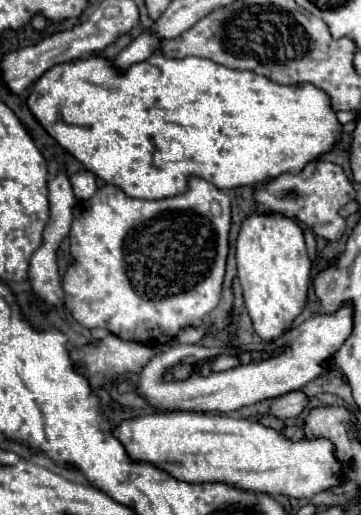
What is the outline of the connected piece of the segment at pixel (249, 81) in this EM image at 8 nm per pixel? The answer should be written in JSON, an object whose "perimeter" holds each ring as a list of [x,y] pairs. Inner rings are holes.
{"perimeter":[[[155,54],[155,66],[151,62],[139,62],[133,64],[129,70],[119,72],[115,70],[105,58],[99,56],[89,56],[85,60],[75,60],[69,64],[57,64],[51,70],[47,70],[33,86],[33,92],[27,98],[27,106],[33,112],[33,116],[43,124],[43,128],[67,150],[71,152],[87,170],[95,172],[99,178],[103,178],[105,182],[115,184],[117,188],[121,188],[127,196],[133,198],[145,198],[145,200],[159,200],[159,198],[167,198],[167,196],[175,196],[175,194],[183,194],[187,190],[187,180],[189,176],[199,176],[211,184],[215,184],[221,190],[227,188],[237,188],[237,186],[251,186],[257,182],[265,182],[271,178],[277,178],[279,174],[285,172],[301,172],[311,160],[317,160],[321,154],[329,152],[335,148],[335,144],[341,138],[341,130],[343,126],[339,124],[335,110],[331,108],[331,100],[329,96],[321,90],[315,88],[313,84],[299,84],[299,86],[285,86],[285,84],[277,84],[261,74],[255,72],[243,72],[243,70],[231,70],[227,66],[215,64],[207,58],[197,58],[197,56],[187,56],[187,58],[165,58],[161,54]]]}

